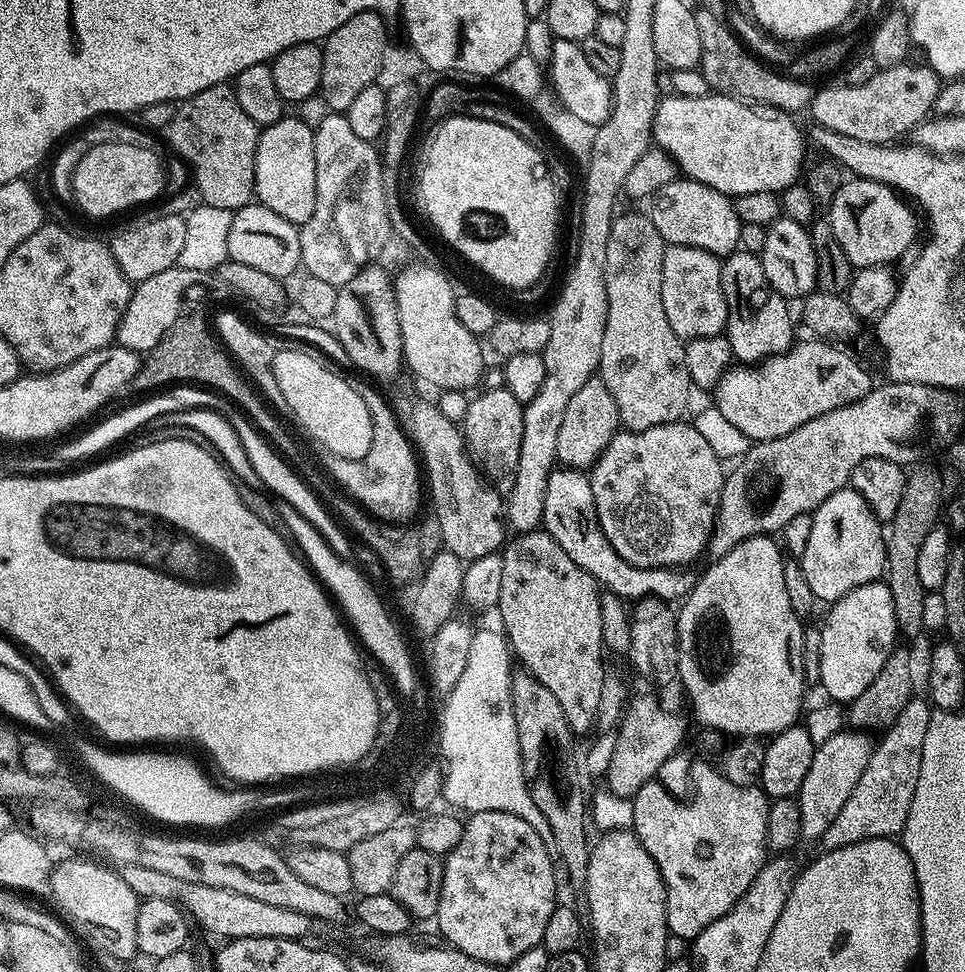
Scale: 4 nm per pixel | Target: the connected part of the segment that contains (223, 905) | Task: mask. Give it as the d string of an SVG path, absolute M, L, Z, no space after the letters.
M126 865L122 868L126 886L134 890L141 898L154 897L168 899L177 904L193 921L197 920L208 932L216 936L224 936L228 940L238 938L282 938L283 940L303 941L304 936L312 932L314 920L297 910L283 909L280 906L270 906L261 899L247 897L230 889L220 889L218 886L195 885L184 882L163 871L150 870L149 867Z

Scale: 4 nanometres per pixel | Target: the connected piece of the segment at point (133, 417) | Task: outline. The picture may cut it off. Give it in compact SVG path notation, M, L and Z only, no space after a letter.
M174 384L160 393L162 394L104 419L80 436L64 443L58 452L57 459L63 463L93 459L101 455L102 453L100 452L104 451L124 436L128 435L127 437L129 437L132 433L149 425L156 417L177 416L180 415L181 412L186 412L194 408L204 408L211 412L217 412L220 415L225 415L228 410L228 402L224 396L215 394L213 391L206 388L199 388L194 384Z

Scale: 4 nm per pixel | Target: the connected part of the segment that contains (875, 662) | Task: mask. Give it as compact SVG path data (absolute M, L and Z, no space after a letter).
M877 582L858 586L850 590L841 600L835 601L820 628L822 634L822 674L819 687L829 692L831 699L836 702L851 702L878 678L878 670L886 666L886 658L897 647L898 633L894 618L894 598L890 598L887 583Z

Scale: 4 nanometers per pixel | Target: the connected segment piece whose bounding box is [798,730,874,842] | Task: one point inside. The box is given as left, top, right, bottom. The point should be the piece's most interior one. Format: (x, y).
(838, 763)

